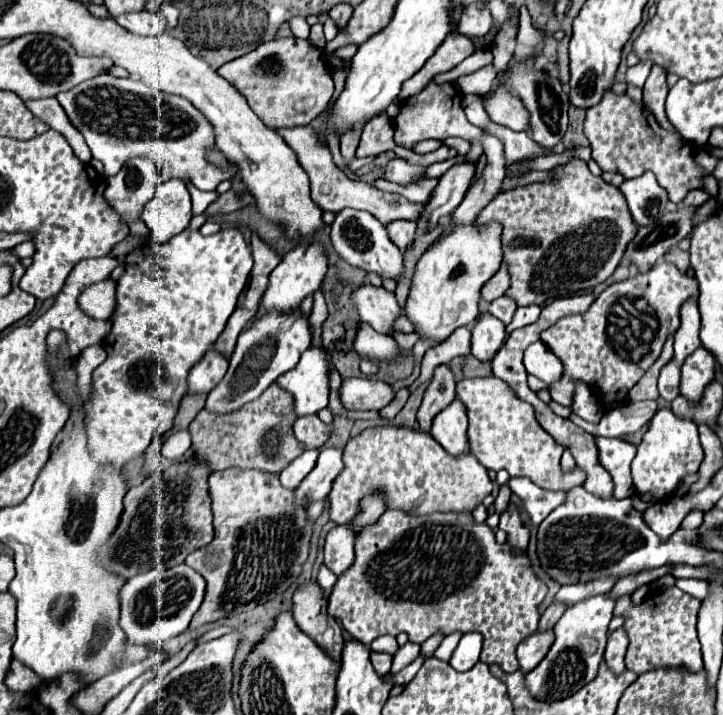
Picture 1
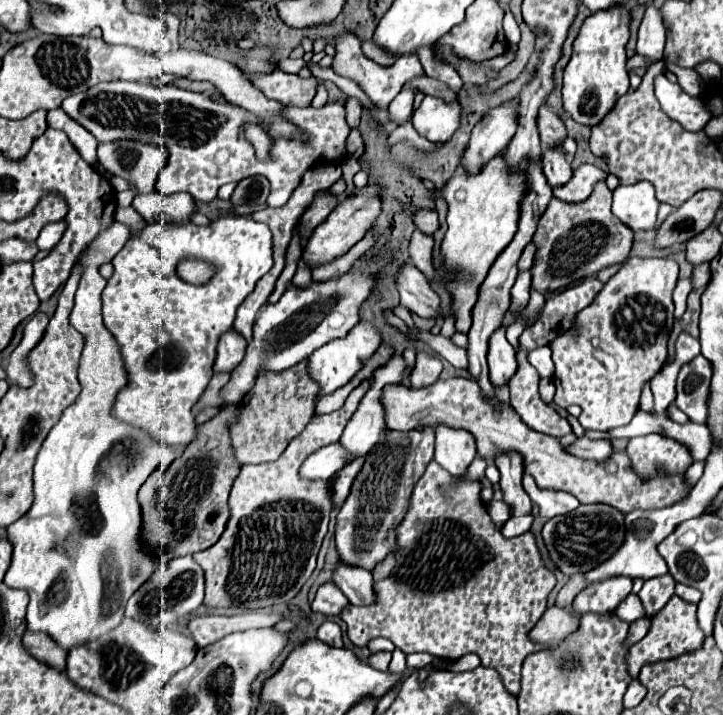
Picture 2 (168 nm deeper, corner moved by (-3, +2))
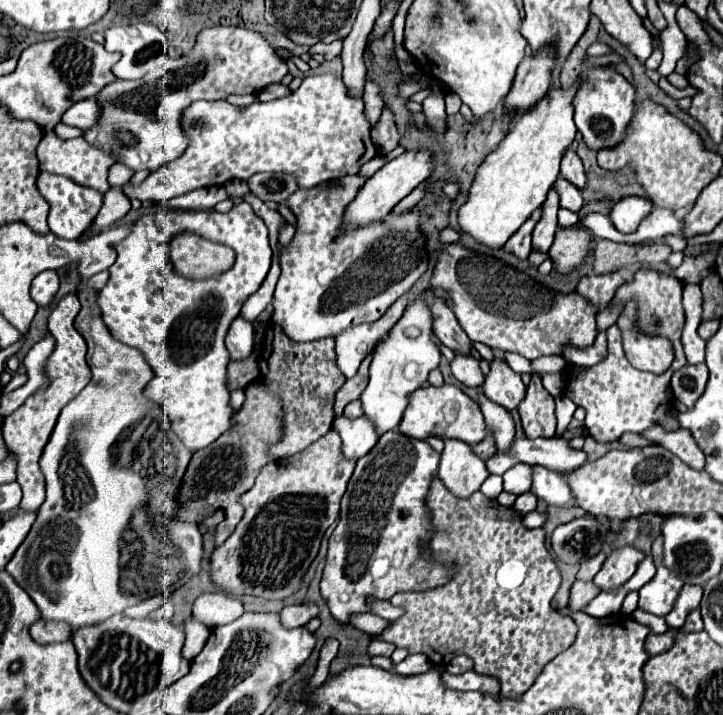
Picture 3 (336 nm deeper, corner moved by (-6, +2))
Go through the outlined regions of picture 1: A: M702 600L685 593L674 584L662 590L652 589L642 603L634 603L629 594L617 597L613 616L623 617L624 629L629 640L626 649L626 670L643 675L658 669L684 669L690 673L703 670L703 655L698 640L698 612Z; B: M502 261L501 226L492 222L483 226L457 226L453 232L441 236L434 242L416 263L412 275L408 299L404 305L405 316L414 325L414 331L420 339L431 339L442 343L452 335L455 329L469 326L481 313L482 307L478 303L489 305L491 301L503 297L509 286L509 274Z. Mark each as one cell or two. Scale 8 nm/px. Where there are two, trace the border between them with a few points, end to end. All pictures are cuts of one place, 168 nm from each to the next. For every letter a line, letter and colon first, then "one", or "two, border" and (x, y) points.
A: one
B: two, border (501, 264), (480, 287), (479, 293), (482, 302)

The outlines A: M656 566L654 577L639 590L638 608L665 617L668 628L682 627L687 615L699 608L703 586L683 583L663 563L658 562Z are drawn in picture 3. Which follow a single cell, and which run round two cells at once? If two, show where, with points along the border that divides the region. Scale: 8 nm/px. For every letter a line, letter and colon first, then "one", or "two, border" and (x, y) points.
A: two, border (684, 583), (669, 613), (664, 616)

